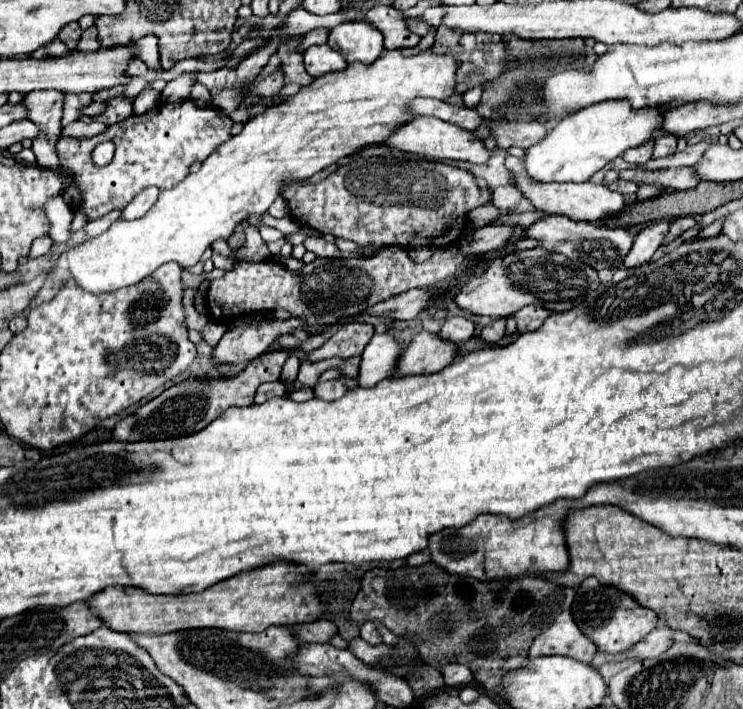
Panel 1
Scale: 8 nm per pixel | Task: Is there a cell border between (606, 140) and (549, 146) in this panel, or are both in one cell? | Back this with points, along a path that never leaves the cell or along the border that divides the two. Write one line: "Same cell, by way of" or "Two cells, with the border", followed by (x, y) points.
Same cell, by way of (578, 147)

